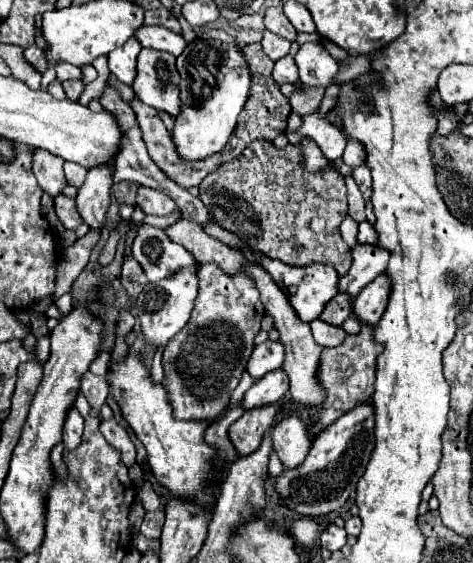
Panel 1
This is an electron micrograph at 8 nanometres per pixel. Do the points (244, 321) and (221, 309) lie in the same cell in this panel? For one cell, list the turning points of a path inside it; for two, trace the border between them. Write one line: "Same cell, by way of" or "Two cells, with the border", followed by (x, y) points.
Same cell, by way of (232, 312)

